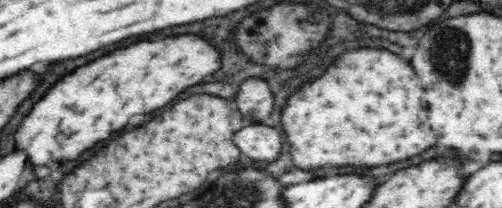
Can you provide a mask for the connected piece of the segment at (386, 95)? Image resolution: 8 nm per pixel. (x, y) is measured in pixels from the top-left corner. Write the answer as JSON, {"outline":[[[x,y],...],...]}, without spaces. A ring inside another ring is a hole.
{"outline":[[[351,50],[345,52],[333,66],[329,66],[329,70],[325,70],[325,74],[321,78],[317,78],[315,82],[305,84],[301,90],[297,90],[289,100],[287,106],[283,108],[283,128],[285,128],[285,136],[287,136],[287,144],[289,144],[289,152],[291,158],[295,162],[297,168],[301,170],[313,170],[313,168],[325,168],[325,166],[385,166],[385,164],[393,164],[399,160],[407,160],[411,156],[417,156],[421,152],[425,152],[427,148],[435,146],[437,138],[431,132],[429,126],[421,124],[421,112],[425,110],[425,104],[421,100],[423,96],[423,88],[421,88],[421,80],[417,78],[417,74],[411,70],[409,64],[405,64],[403,58],[387,52],[387,50]]]}

